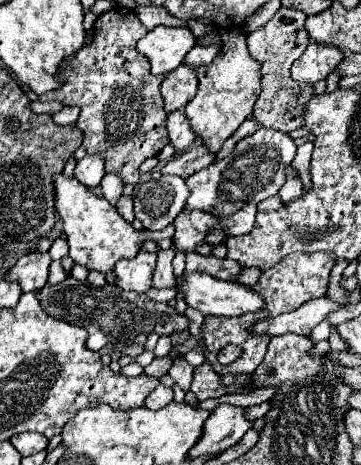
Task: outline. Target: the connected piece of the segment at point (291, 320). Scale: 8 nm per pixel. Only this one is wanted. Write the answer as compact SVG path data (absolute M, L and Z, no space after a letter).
M319 297L303 303L299 309L291 313L283 313L273 319L259 321L255 325L257 333L267 333L267 335L285 335L285 333L297 333L297 335L309 335L329 313L341 309L343 305L335 303L333 299Z

